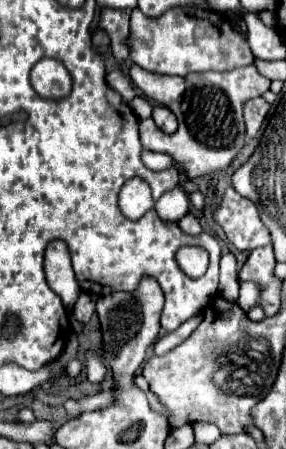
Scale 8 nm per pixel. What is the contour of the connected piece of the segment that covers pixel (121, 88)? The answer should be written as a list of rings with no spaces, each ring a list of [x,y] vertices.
[[[113,70],[107,74],[107,84],[117,90],[123,98],[123,102],[131,102],[135,98],[135,90],[133,84],[129,82],[129,76],[125,76],[121,70]]]

